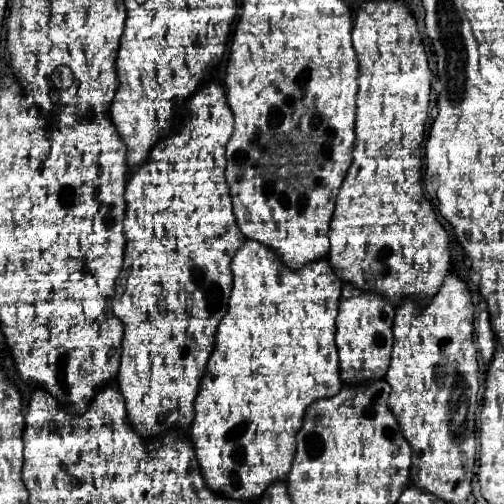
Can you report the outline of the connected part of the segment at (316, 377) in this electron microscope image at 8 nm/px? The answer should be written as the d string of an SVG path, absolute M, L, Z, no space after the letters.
M246 239L234 255L232 273L234 289L228 313L220 321L214 353L200 383L190 437L206 487L222 491L230 499L258 501L270 483L288 479L296 451L296 433L302 427L306 407L328 395L338 395L342 389L334 343L342 281L326 259L292 271L274 251L252 239Z

